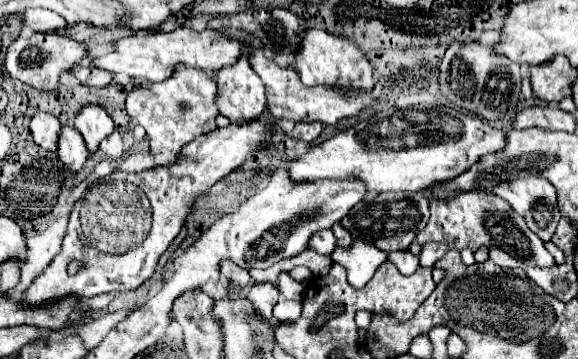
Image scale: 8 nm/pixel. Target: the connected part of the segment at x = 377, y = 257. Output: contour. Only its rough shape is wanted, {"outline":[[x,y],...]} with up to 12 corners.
{"outline":[[352,240],[338,246],[332,262],[346,268],[348,282],[362,288],[386,258],[386,252]]}

